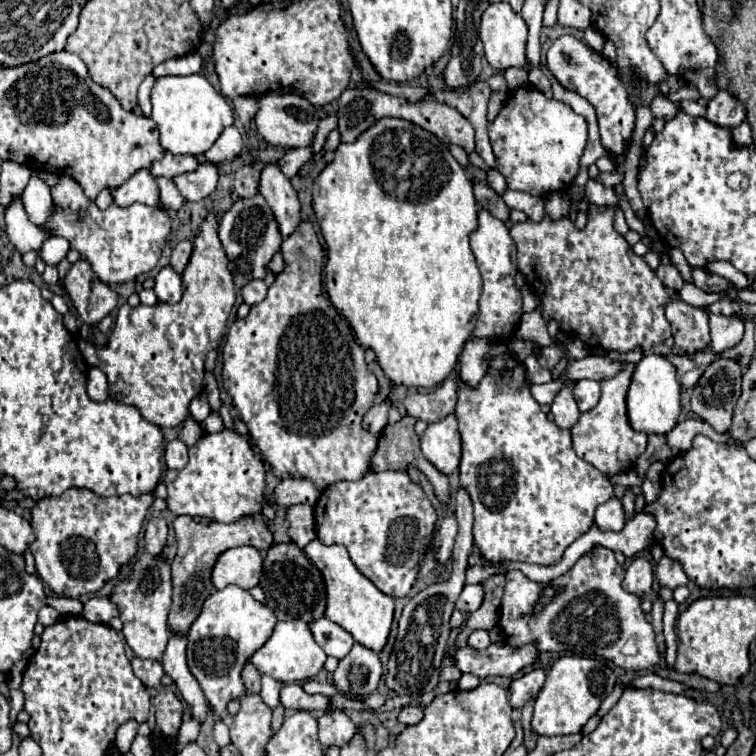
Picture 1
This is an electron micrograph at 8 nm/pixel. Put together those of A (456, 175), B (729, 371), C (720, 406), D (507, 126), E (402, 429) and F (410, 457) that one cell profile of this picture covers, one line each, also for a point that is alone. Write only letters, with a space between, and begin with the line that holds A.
A
B C
D
E F

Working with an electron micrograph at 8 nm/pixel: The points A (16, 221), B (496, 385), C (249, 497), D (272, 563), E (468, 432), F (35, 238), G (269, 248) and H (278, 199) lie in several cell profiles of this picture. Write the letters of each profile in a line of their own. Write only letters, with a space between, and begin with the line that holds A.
A F
B E
C
D
G
H

